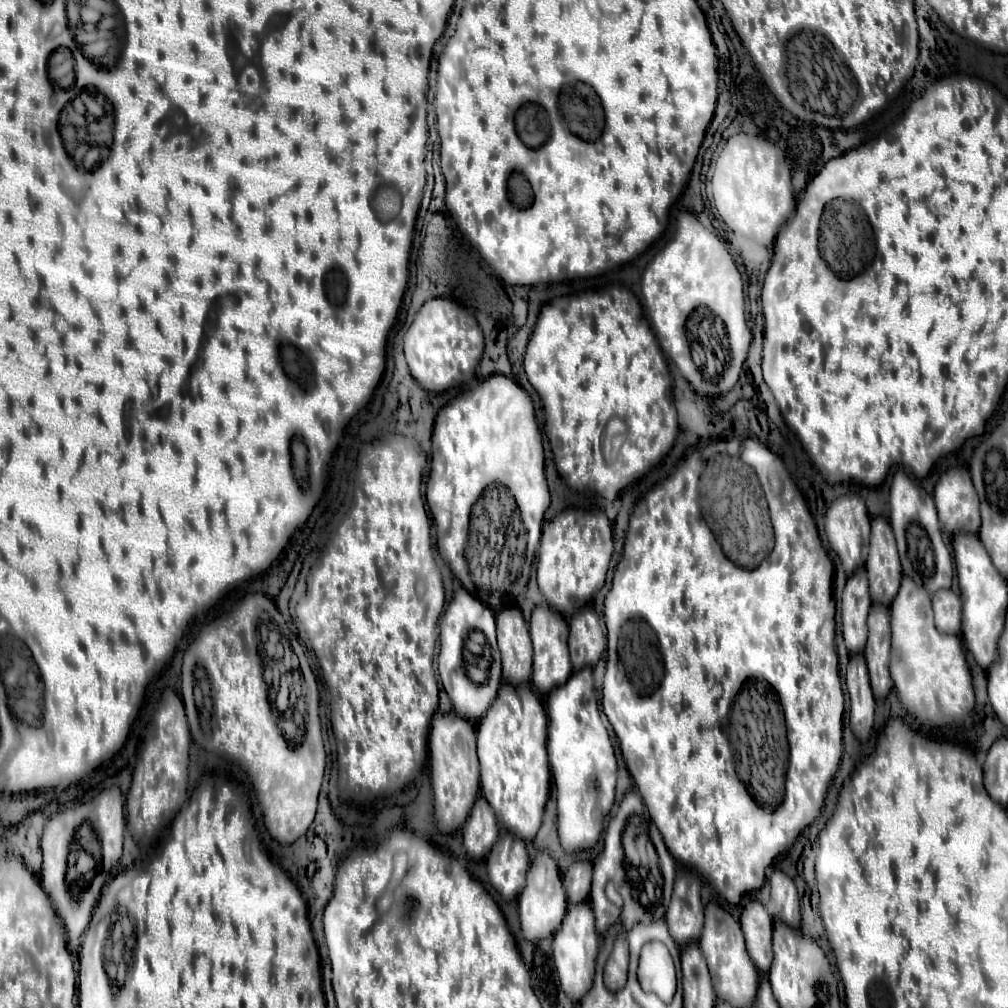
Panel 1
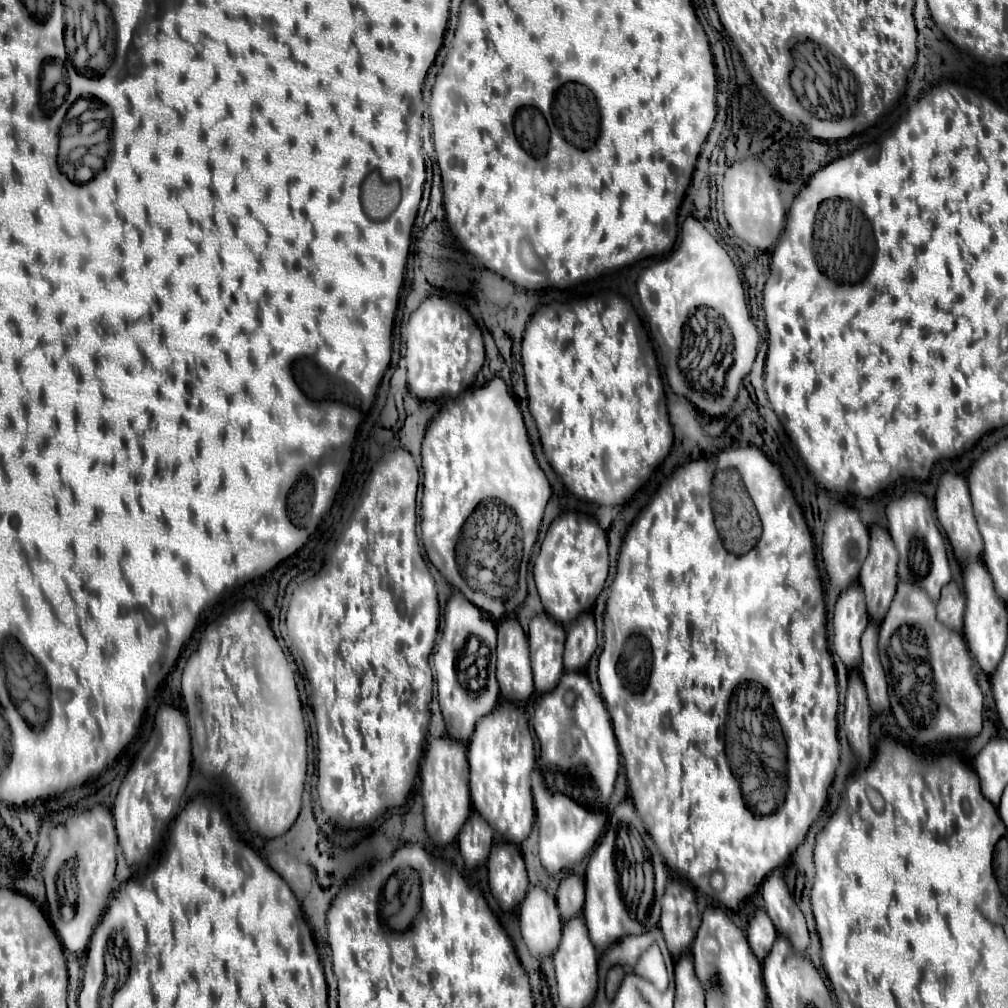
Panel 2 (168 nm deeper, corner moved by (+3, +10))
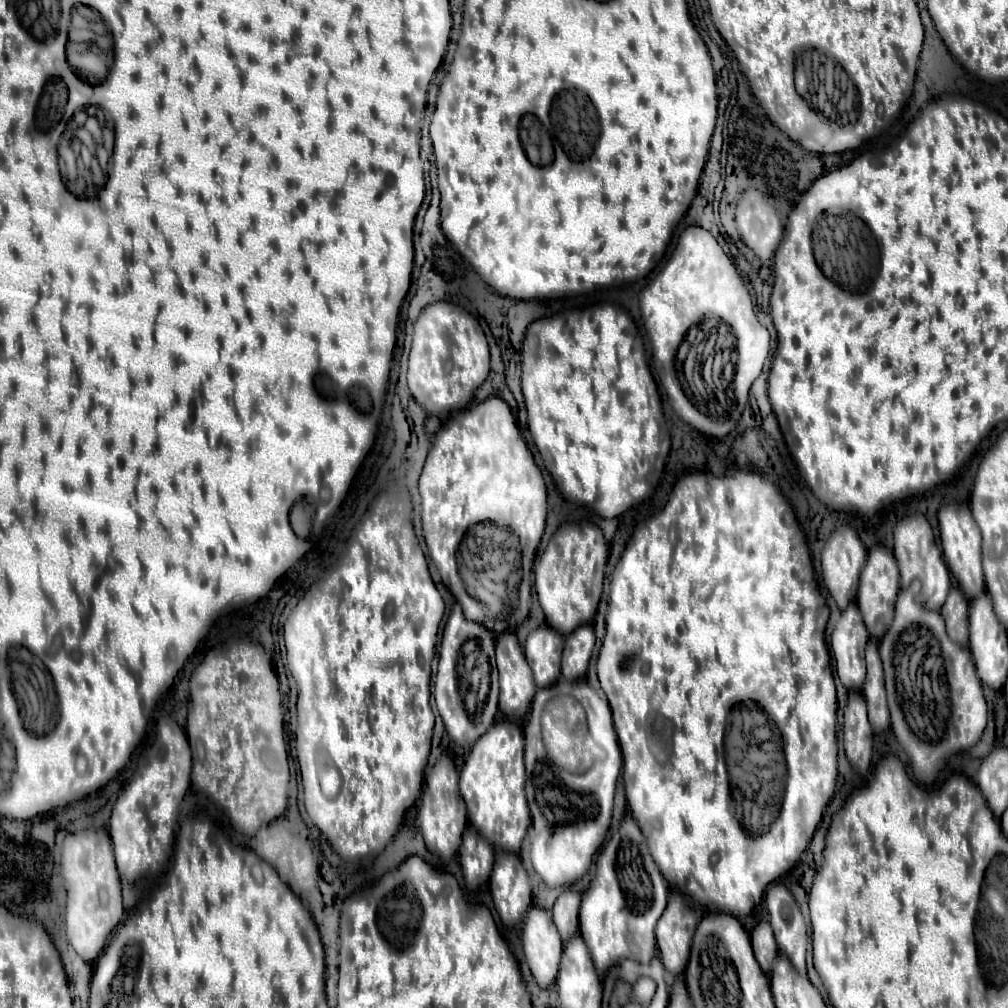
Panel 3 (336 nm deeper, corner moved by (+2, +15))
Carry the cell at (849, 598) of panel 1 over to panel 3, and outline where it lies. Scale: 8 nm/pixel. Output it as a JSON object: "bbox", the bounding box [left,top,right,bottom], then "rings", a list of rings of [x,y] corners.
{"bbox":[831,602,869,690],"rings":[[[855,602],[847,604],[841,612],[841,618],[831,634],[831,650],[837,662],[837,674],[845,688],[859,690],[863,686],[865,676],[865,644],[869,640],[869,632],[865,628],[863,616]]]}

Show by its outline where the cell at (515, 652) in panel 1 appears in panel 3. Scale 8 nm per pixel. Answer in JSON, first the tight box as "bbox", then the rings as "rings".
{"bbox":[495,632,535,722],"rings":[[[503,632],[495,638],[499,670],[499,710],[513,722],[521,722],[535,694],[531,668],[515,632]]]}

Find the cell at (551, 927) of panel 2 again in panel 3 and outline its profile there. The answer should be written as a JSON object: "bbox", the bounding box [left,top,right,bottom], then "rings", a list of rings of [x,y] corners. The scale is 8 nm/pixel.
{"bbox":[523,906,563,986],"rings":[[[531,906],[523,920],[523,952],[539,986],[551,986],[559,972],[563,952],[561,936],[551,920],[551,912]]]}

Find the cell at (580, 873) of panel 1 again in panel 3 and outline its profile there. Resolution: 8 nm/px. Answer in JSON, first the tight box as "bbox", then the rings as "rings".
{"bbox":[553,888,581,940],"rings":[[[571,888],[559,894],[559,898],[555,900],[553,920],[563,940],[567,940],[579,930],[579,904],[581,904],[581,894]]]}

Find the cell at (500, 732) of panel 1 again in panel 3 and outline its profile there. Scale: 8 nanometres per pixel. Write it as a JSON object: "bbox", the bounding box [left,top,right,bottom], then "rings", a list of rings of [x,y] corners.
{"bbox":[459,718,531,852],"rings":[[[499,718],[495,724],[473,744],[459,778],[459,790],[467,804],[469,822],[507,852],[519,852],[521,842],[531,824],[531,814],[525,798],[525,738],[517,722]]]}

